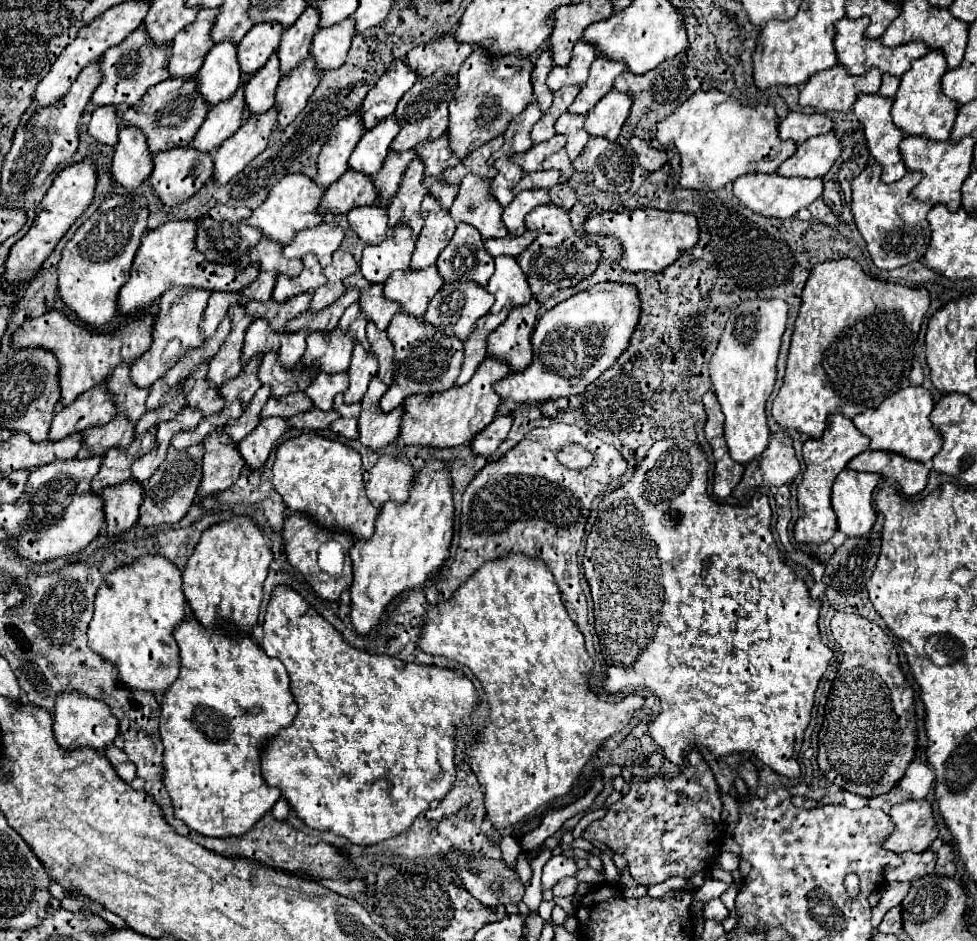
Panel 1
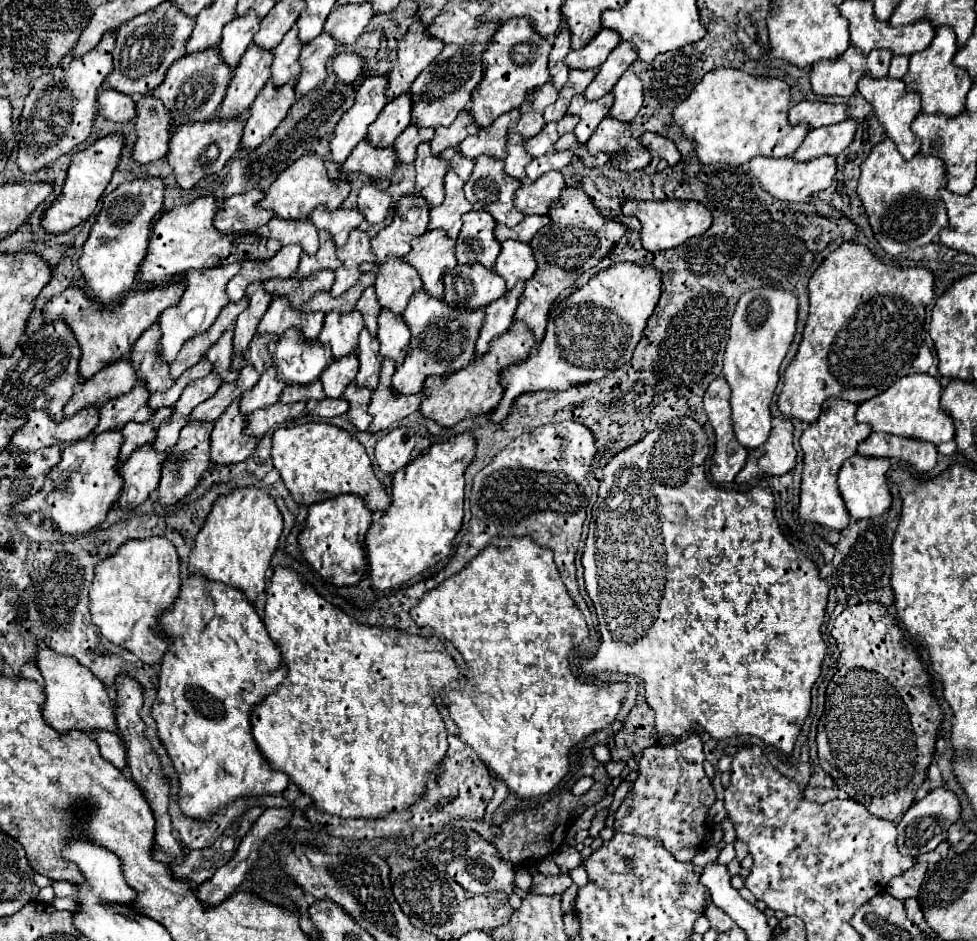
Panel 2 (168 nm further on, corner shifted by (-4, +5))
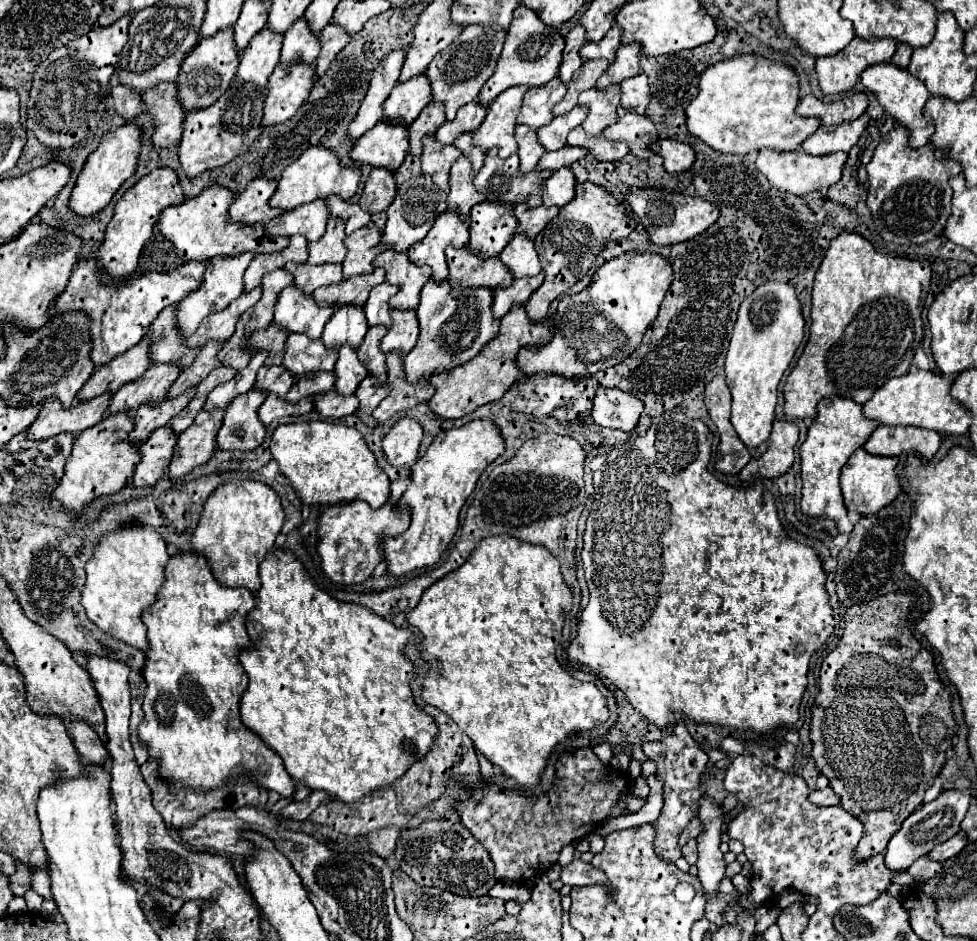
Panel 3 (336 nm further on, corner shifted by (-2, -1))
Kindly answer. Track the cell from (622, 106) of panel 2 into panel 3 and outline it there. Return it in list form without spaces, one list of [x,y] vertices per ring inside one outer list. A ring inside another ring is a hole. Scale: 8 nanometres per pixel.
[[[638,74],[634,78],[626,78],[622,84],[622,106],[634,108],[636,112],[644,114],[650,104],[650,88],[648,88],[648,76]]]

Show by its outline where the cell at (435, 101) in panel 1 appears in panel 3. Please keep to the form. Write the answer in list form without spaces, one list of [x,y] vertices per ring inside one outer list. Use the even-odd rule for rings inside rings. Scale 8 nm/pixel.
[[[470,24],[448,48],[444,48],[430,62],[426,76],[430,78],[432,84],[432,98],[442,100],[442,104],[446,106],[446,120],[454,120],[458,108],[462,108],[464,104],[468,104],[480,94],[480,88],[486,84],[488,76],[496,68],[504,38],[506,38],[506,30],[500,32],[498,26],[492,30],[490,26]]]

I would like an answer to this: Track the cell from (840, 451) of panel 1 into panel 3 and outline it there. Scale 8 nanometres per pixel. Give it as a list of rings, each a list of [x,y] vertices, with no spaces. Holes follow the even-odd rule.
[[[830,396],[818,402],[818,416],[808,428],[806,442],[800,446],[802,456],[802,512],[808,516],[828,516],[838,524],[842,534],[852,532],[852,522],[846,516],[846,506],[840,490],[840,470],[848,462],[848,456],[860,448],[870,434],[878,428],[878,420],[868,420],[862,414],[862,406],[850,398]]]

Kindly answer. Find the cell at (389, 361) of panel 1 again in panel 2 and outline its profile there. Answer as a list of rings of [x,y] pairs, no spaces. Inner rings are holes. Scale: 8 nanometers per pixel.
[[[382,310],[378,316],[378,340],[380,354],[400,366],[406,358],[410,342],[410,330],[404,320],[400,316],[394,316],[390,310]]]

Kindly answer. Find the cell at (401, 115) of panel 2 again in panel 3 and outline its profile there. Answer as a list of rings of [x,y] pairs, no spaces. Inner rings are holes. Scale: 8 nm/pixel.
[[[418,74],[412,80],[398,82],[392,88],[388,100],[384,102],[384,118],[410,124],[430,104],[430,100],[430,80],[426,74]]]

